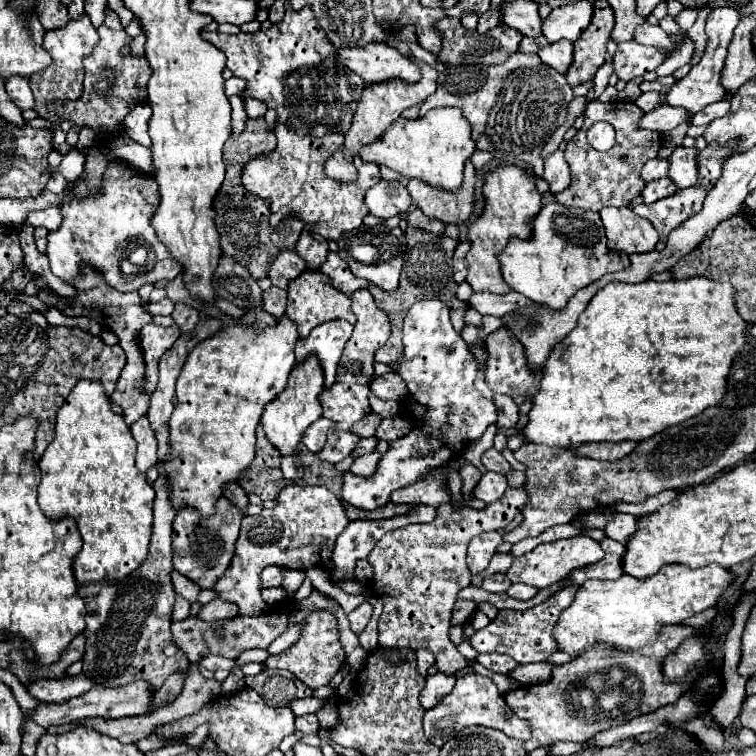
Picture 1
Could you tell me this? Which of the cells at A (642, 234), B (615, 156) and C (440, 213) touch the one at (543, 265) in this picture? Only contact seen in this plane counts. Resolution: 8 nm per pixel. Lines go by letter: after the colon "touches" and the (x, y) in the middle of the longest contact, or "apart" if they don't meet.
A: touches (605, 238)
B: touches (573, 206)
C: apart

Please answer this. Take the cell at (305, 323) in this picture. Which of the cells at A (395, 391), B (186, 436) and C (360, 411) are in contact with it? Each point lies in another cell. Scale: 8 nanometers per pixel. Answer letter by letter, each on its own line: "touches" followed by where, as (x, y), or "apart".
A: apart
B: touches (294, 323)
C: touches (352, 309)

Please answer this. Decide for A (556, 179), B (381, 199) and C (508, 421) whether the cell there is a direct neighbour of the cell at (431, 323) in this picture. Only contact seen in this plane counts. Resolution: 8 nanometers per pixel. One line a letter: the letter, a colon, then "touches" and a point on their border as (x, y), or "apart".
A: apart
B: apart
C: touches (496, 410)

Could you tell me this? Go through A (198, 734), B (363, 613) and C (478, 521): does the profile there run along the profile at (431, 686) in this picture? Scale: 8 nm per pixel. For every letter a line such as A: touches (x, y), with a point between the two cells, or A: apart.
A: apart
B: apart
C: touches (446, 673)

